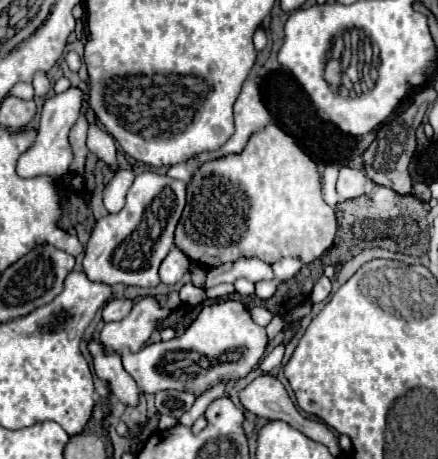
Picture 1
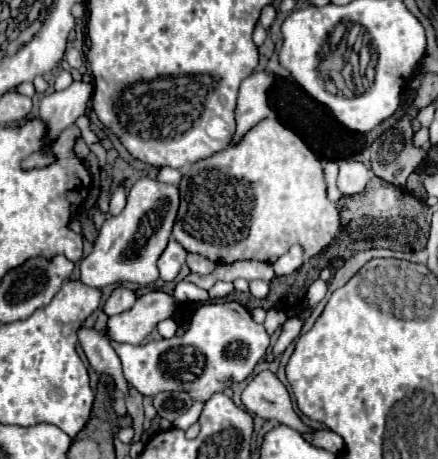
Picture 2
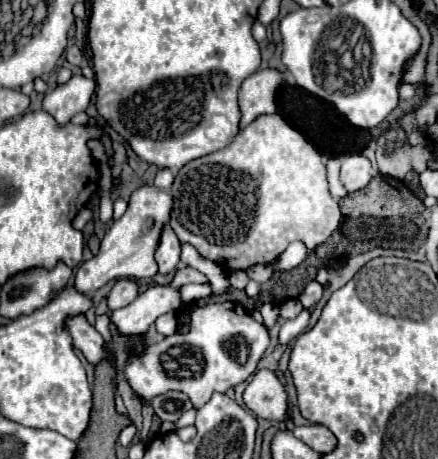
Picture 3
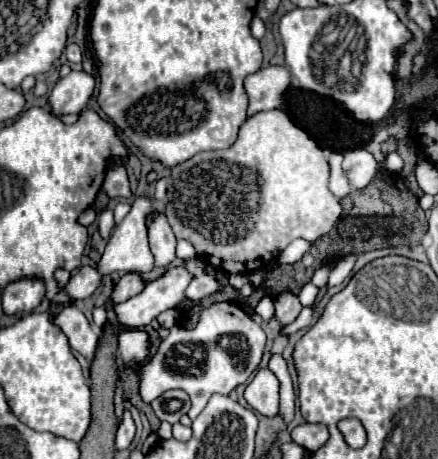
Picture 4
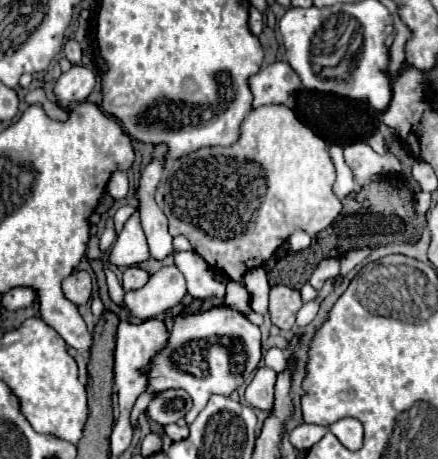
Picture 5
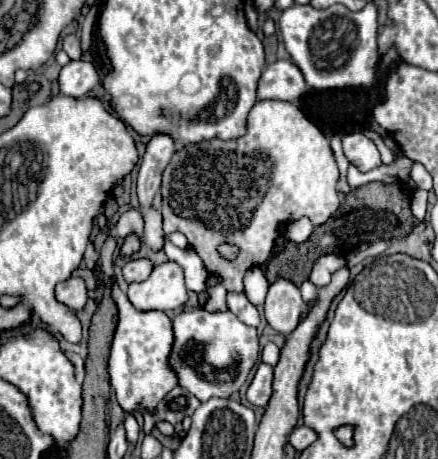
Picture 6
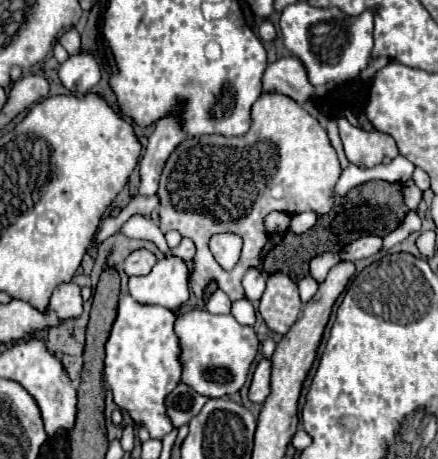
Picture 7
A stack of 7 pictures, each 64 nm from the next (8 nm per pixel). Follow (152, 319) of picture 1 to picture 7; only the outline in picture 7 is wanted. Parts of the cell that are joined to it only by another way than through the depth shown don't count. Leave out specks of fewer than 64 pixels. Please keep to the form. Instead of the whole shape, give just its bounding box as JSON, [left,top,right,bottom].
[128,256,188,310]

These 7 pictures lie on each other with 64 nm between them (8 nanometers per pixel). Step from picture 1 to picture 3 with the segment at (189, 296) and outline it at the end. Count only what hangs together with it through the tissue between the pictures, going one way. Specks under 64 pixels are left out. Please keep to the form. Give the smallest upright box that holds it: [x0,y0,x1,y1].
[180,282,212,302]

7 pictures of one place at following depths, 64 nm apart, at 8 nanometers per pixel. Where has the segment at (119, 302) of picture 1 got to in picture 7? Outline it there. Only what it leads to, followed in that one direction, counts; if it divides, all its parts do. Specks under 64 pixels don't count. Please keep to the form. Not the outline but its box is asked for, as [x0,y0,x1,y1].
[124,248,156,276]

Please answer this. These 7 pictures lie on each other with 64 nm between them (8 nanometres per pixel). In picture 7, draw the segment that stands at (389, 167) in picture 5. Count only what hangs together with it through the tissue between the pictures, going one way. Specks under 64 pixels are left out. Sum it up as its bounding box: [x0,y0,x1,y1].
[337,113,398,168]

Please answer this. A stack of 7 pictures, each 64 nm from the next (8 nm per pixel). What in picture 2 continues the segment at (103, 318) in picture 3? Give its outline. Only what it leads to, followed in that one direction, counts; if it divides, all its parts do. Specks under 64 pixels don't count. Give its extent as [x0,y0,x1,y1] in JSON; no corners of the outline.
[109,302,270,402]

